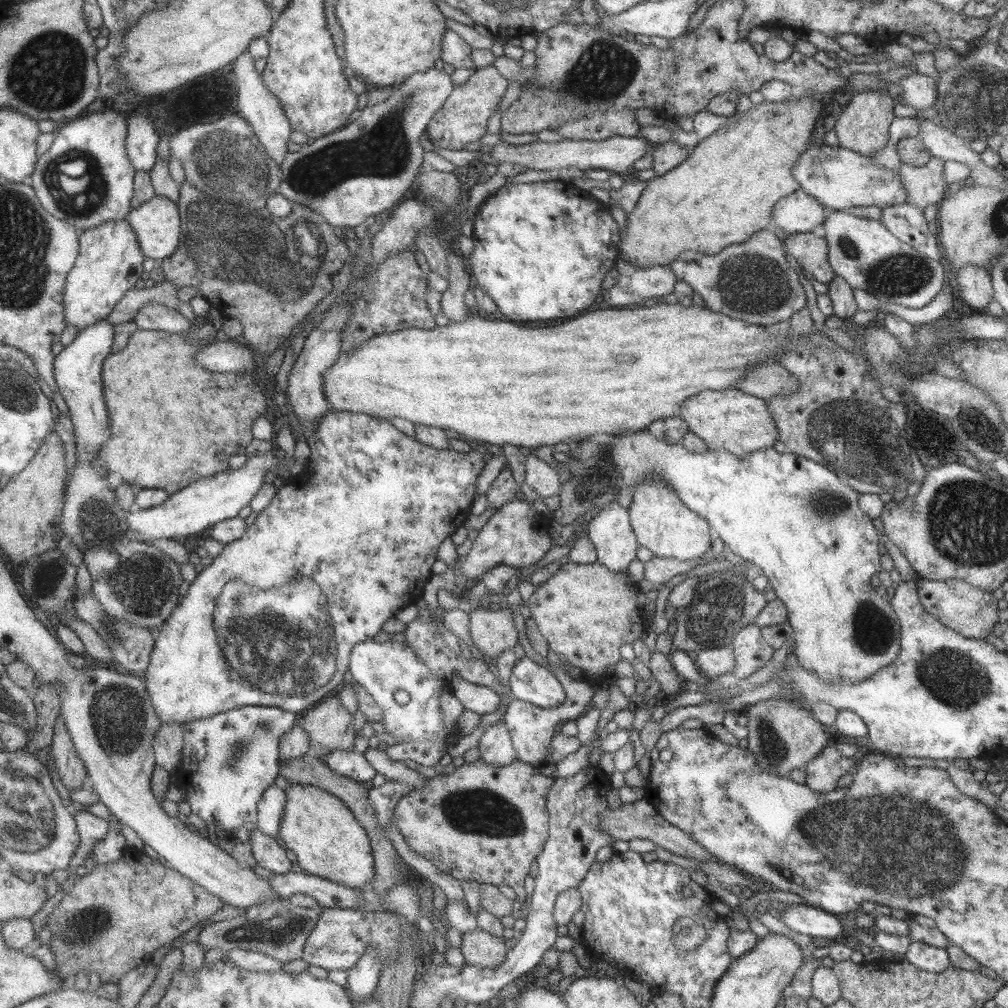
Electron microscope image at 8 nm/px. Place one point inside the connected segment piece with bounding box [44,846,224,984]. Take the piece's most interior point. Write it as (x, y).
(112, 919)

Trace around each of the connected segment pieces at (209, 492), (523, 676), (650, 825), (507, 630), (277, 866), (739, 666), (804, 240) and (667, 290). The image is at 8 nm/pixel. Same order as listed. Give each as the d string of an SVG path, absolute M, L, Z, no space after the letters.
M274 445L268 452L258 452L256 456L246 458L245 464L237 470L225 468L223 472L199 478L185 488L169 493L167 500L151 508L140 508L135 513L127 512L125 515L127 531L133 530L135 534L139 534L140 539L169 538L181 541L186 536L210 529L221 520L237 516L237 512L249 504L264 483L265 471L276 468L275 450Z
M526 656L514 662L508 682L515 699L539 708L555 707L565 701L565 692L554 674Z
M645 799L637 800L632 804L625 804L619 808L608 810L600 817L600 830L607 834L612 840L651 840L653 845L661 847L674 855L685 859L694 859L700 862L719 863L703 846L695 843L687 834L679 828L669 825Z
M477 605L468 614L471 645L474 645L486 660L495 659L504 650L517 642L517 630L513 626L510 610L491 605Z
M255 828L249 841L251 856L259 867L273 875L291 871L291 862L286 858L285 850L279 848L273 837L259 833Z
M753 622L740 628L729 644L733 650L735 666L732 673L735 678L747 678L769 662L773 651L769 644L765 643L760 633L760 628Z
M795 232L786 236L784 247L795 258L804 274L811 274L813 280L827 285L836 275L829 266L827 244L823 237L811 232Z
M621 252L617 254L614 267L618 272L616 284L600 292L598 299L609 306L640 306L646 299L673 293L673 284L678 281L669 265L637 268L625 262Z

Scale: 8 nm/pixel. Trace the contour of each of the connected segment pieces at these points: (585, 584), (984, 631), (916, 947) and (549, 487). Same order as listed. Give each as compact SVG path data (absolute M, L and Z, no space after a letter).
M594 560L591 564L575 564L568 561L561 566L546 582L535 587L535 591L525 602L530 610L530 618L548 644L548 650L567 660L570 665L580 669L581 676L590 683L606 681L606 668L615 668L621 660L619 649L625 643L639 639L647 628L644 612L636 602L637 581L632 570L611 572Z
M916 579L916 594L923 610L934 616L943 626L951 628L961 636L984 639L991 634L997 622L997 603L989 592L974 588L961 579L927 580Z
M910 941L903 955L913 966L929 972L943 972L950 965L945 949L935 948L923 942Z
M527 456L524 462L524 482L540 498L558 495L559 476L549 464L535 456Z

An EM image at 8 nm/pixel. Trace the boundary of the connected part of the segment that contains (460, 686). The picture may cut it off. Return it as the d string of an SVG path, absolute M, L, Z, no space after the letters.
M459 676L451 677L448 683L452 698L459 701L465 710L479 715L487 715L497 710L500 701L498 692L485 686L471 684Z

